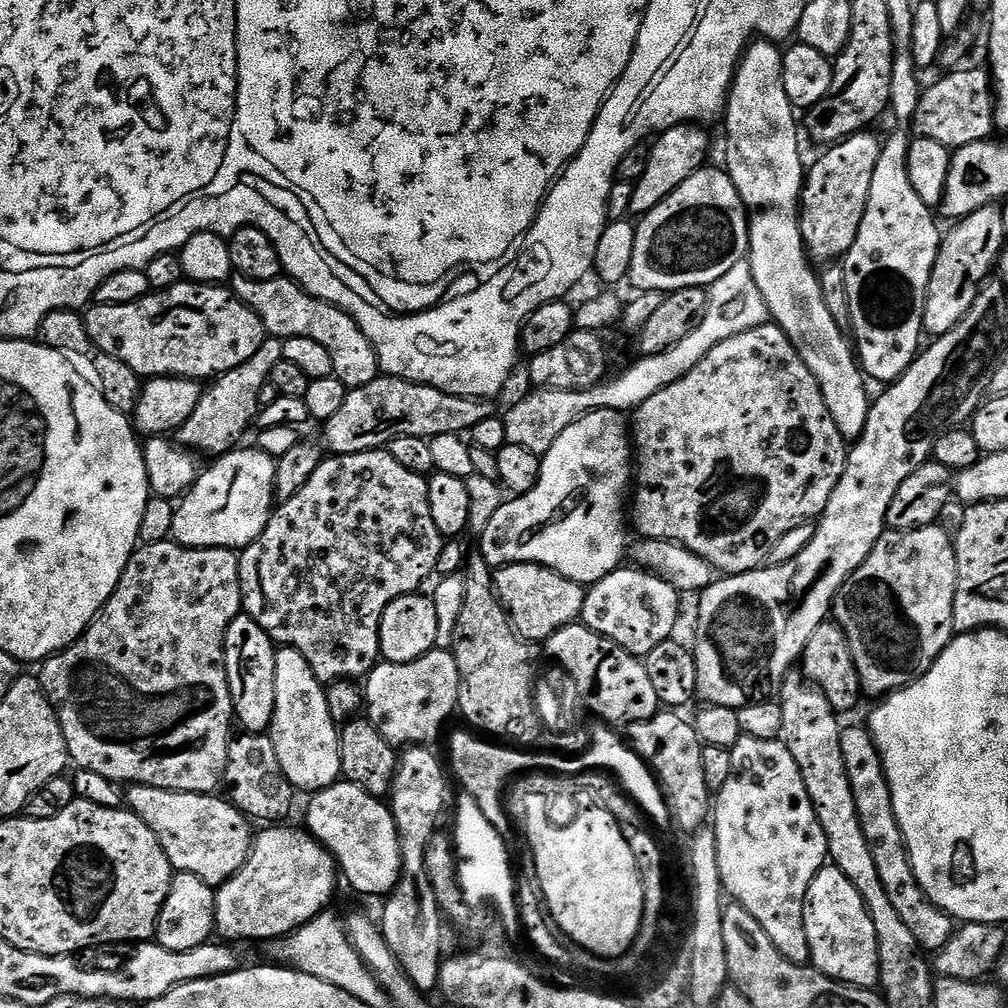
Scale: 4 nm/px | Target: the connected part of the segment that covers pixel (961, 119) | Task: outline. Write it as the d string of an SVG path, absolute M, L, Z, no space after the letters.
M983 67L967 68L949 71L921 91L916 119L910 125L916 136L934 138L934 142L955 150L993 135L996 97L992 94L992 78Z

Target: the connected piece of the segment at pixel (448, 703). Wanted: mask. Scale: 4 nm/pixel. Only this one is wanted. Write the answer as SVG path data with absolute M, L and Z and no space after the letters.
M448 650L427 652L409 664L381 662L362 684L366 718L394 746L432 746L444 723L460 703L460 671L456 657Z

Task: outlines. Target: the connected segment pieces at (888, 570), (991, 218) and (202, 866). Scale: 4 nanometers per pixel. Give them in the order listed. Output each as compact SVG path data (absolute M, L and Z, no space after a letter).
M935 523L925 528L915 528L909 532L885 531L882 539L874 546L870 558L866 558L866 562L862 562L862 566L858 566L858 570L854 570L854 574L838 590L835 600L832 602L831 615L834 617L835 623L839 624L846 634L848 645L850 646L850 654L854 658L854 666L860 675L861 689L867 695L869 692L870 695L876 696L875 698L883 698L900 688L904 688L907 684L912 684L915 680L919 680L921 676L926 675L932 669L934 662L942 654L942 650L946 650L948 643L954 639L954 633L956 632L956 627L954 626L954 594L956 593L956 583L958 582L956 546L950 532L940 527L939 523Z
M999 207L974 210L974 214L965 220L955 221L949 228L952 229L949 232L947 229L940 241L940 252L930 274L930 286L926 294L924 330L932 338L950 334L950 330L954 330L954 326L966 318L970 306L974 306L980 296L982 285L993 275L1000 263L1001 252L1006 248Z
M133 784L127 789L126 804L158 838L176 872L194 874L202 882L219 886L237 876L254 851L253 825L227 799L219 795L167 792L154 786Z

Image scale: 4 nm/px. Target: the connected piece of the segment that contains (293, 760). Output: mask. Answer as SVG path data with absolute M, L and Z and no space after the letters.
M287 646L276 654L276 706L270 735L286 778L301 793L315 794L341 779L340 728L330 714L325 685L310 670L310 662Z

